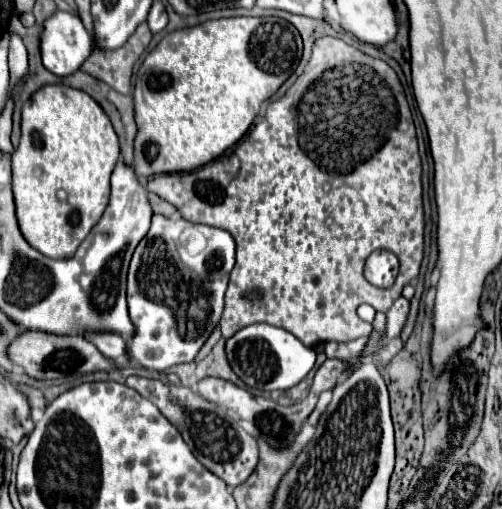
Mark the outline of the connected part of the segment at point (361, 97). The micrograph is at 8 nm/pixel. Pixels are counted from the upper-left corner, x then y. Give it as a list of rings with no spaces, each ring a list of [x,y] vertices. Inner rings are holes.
[[[324,36],[314,42],[312,48],[312,58],[304,70],[304,74],[298,76],[298,80],[292,84],[292,88],[276,102],[272,102],[266,110],[266,116],[250,128],[250,132],[224,156],[218,160],[192,170],[192,172],[180,172],[180,174],[160,174],[154,176],[148,182],[148,190],[156,192],[160,198],[168,200],[178,208],[178,212],[190,220],[190,222],[200,222],[208,226],[220,226],[228,230],[234,240],[236,240],[236,266],[230,274],[230,284],[226,290],[226,306],[220,318],[220,328],[222,336],[228,338],[240,328],[254,324],[254,322],[268,322],[272,326],[280,326],[288,332],[292,332],[304,346],[312,348],[318,342],[350,342],[356,338],[367,337],[372,331],[371,327],[364,327],[364,322],[356,316],[356,308],[364,302],[374,306],[380,312],[388,312],[392,302],[400,298],[402,288],[410,282],[414,282],[420,274],[420,264],[424,258],[424,208],[422,208],[422,162],[416,146],[416,132],[414,132],[414,122],[410,116],[410,108],[404,96],[404,88],[396,76],[396,72],[378,58],[366,56],[354,46],[346,44],[340,38]],[[374,250],[390,250],[398,256],[400,260],[400,272],[396,282],[390,288],[374,288],[366,278],[364,278],[364,262]],[[248,290],[260,290],[264,296],[258,302],[248,302],[242,298],[244,292]]]

